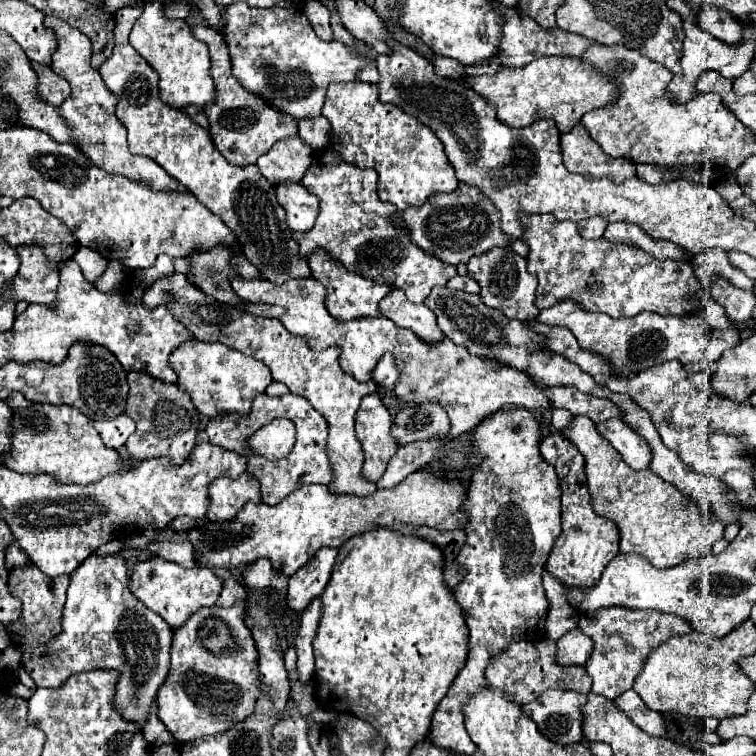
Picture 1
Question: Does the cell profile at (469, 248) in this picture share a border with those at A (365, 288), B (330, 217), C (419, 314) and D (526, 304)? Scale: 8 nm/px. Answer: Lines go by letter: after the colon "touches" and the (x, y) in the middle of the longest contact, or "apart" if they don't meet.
A: apart
B: touches (425, 249)
C: apart
D: touches (487, 251)

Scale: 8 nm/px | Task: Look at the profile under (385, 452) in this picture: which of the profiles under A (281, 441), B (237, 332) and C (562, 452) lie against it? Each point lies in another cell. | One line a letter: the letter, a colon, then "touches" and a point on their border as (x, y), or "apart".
A: apart
B: touches (360, 441)
C: apart

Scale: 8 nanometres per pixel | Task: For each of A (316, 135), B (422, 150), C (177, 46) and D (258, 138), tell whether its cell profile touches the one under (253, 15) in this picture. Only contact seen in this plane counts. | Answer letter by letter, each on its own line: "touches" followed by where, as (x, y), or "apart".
A: touches (309, 118)
B: touches (327, 88)
C: apart
D: touches (236, 77)

